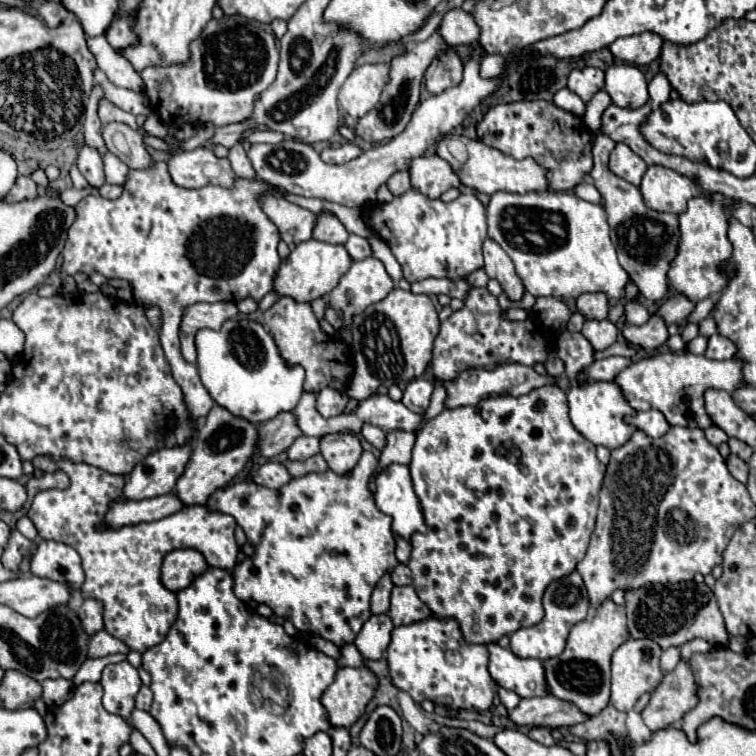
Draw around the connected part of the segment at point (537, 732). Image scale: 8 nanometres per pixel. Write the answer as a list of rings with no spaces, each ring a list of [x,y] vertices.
[[[532,728],[528,736],[530,736],[532,740],[536,740],[536,742],[544,744],[544,746],[554,746],[554,744],[556,744],[554,738],[552,738],[552,734],[550,734],[550,728]]]

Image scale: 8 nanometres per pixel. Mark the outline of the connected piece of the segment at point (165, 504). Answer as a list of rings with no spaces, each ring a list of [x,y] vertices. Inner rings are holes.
[[[176,492],[144,498],[144,500],[126,500],[126,502],[114,502],[106,514],[108,526],[130,526],[138,522],[152,522],[166,518],[182,508],[182,500],[176,496]]]

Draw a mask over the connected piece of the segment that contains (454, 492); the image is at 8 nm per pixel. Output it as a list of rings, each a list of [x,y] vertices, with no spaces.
[[[540,386],[534,388],[528,394],[522,396],[498,396],[498,398],[486,398],[478,402],[476,406],[460,406],[454,410],[444,410],[430,422],[426,422],[420,432],[416,434],[416,444],[412,448],[412,462],[410,462],[410,476],[414,484],[414,492],[420,500],[420,508],[426,522],[426,532],[414,532],[410,536],[410,560],[408,568],[412,572],[412,586],[420,600],[428,604],[432,614],[440,620],[456,620],[460,624],[462,636],[468,644],[490,644],[498,642],[504,634],[512,634],[518,628],[534,626],[542,620],[544,608],[542,608],[542,594],[546,586],[552,580],[564,578],[566,574],[572,574],[576,564],[584,558],[588,540],[594,530],[596,522],[596,510],[598,510],[598,492],[604,478],[604,468],[600,460],[596,458],[596,446],[586,440],[570,422],[568,418],[568,402],[566,392],[560,386]]]

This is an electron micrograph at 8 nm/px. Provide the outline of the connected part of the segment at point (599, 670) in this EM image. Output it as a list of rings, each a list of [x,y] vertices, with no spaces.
[[[606,600],[598,610],[590,612],[586,620],[578,622],[566,640],[566,648],[560,656],[542,662],[548,694],[558,700],[572,702],[586,716],[596,716],[610,702],[610,658],[612,652],[628,638],[626,610]]]

